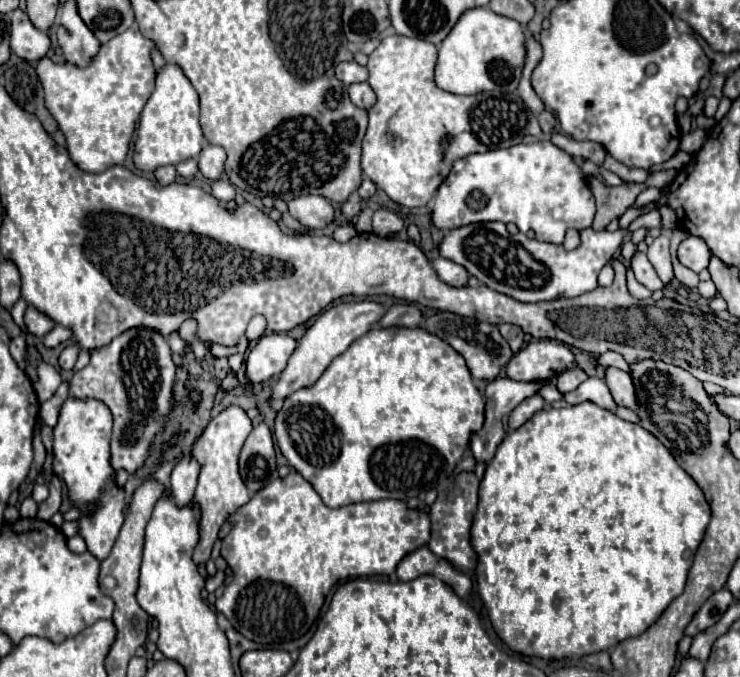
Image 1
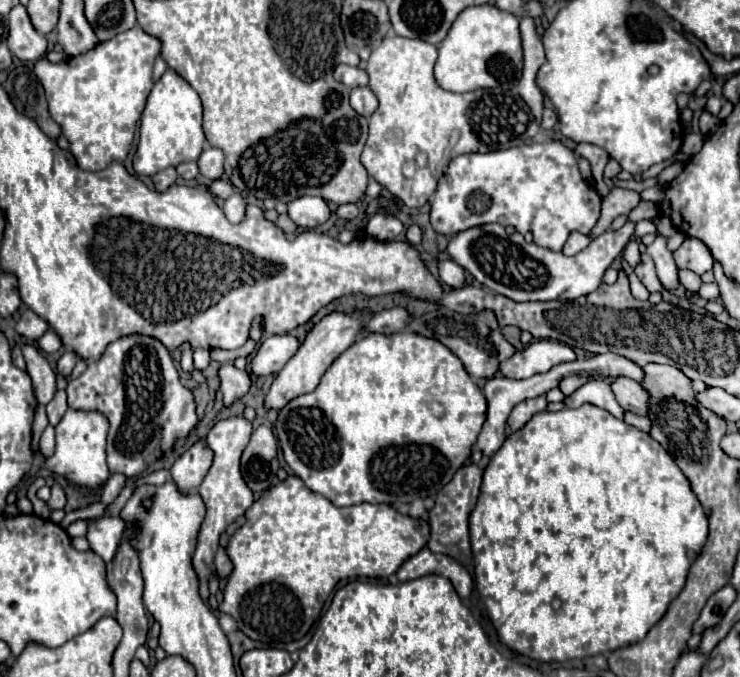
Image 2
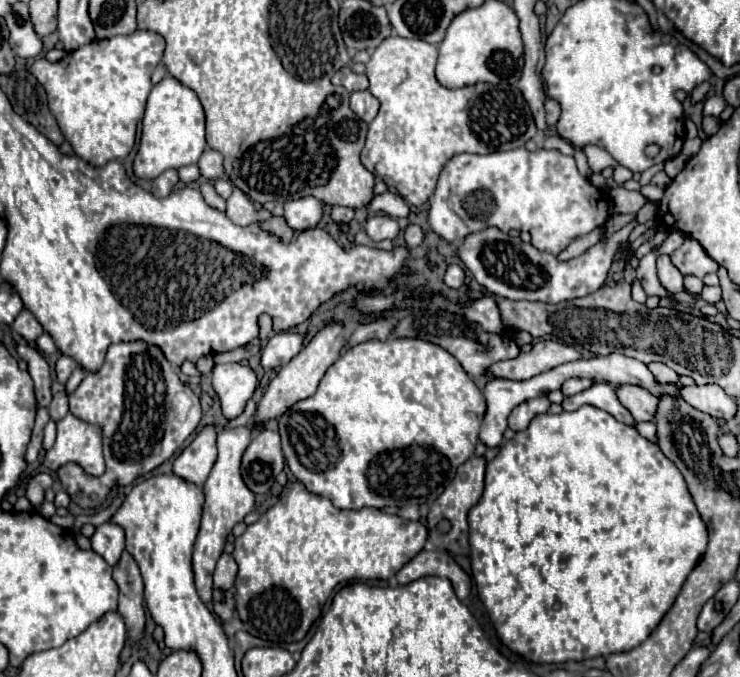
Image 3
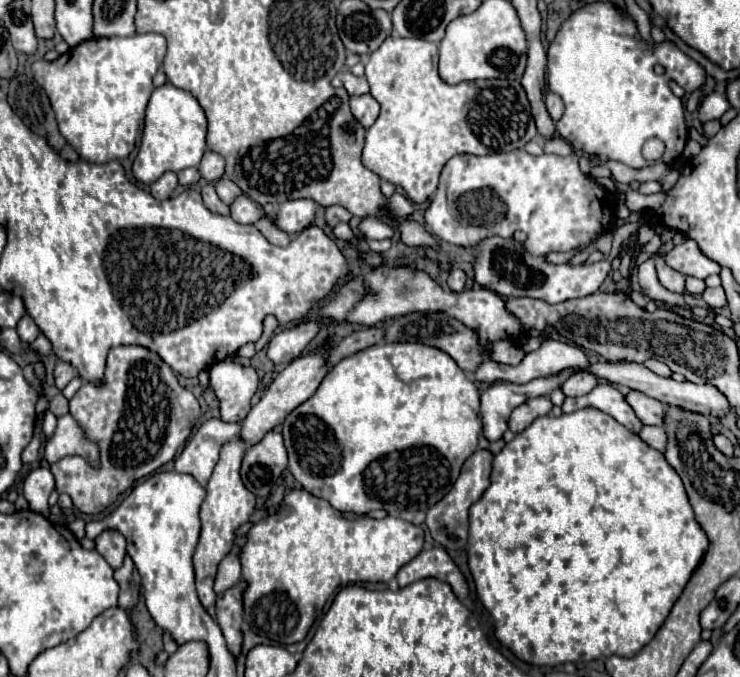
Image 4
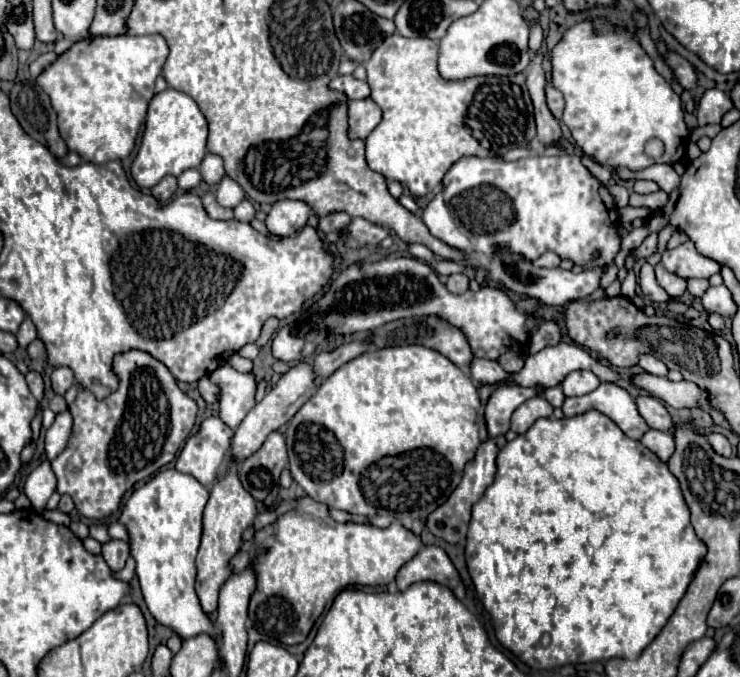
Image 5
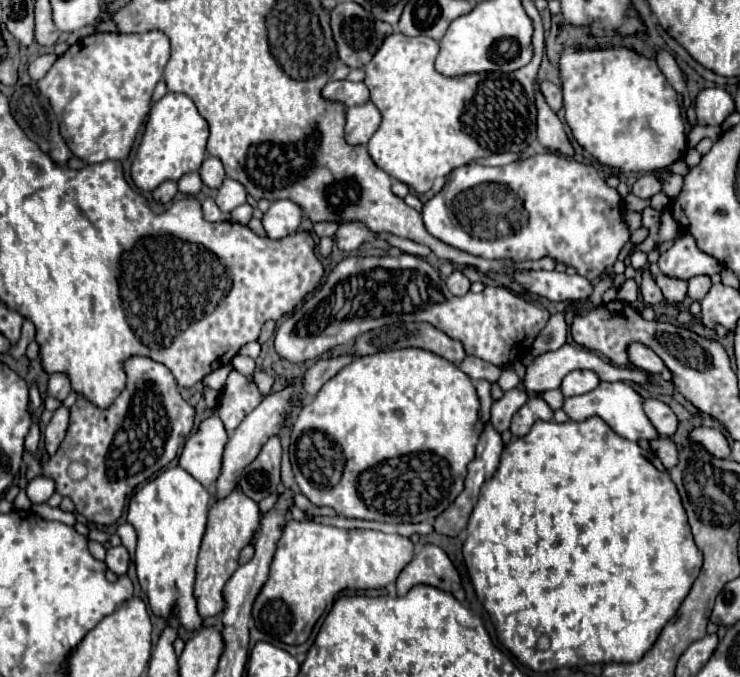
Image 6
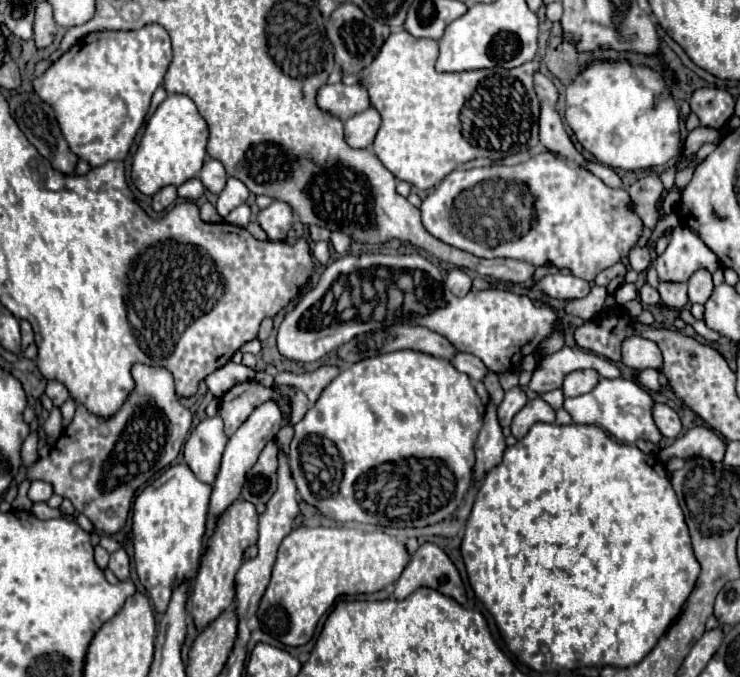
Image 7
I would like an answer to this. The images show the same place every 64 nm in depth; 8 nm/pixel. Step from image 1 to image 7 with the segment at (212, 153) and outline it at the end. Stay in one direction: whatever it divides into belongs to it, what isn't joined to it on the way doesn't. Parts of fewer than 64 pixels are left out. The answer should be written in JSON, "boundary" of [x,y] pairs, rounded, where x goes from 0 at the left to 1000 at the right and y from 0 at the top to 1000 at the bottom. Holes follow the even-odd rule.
{"boundary":[[[281,233],[281,236],[276,239],[273,251],[270,251],[270,266],[273,266],[273,272],[276,272],[284,284],[297,287],[297,284],[303,281],[303,275],[305,275],[308,257],[305,257],[303,245],[300,245],[295,236]]]}

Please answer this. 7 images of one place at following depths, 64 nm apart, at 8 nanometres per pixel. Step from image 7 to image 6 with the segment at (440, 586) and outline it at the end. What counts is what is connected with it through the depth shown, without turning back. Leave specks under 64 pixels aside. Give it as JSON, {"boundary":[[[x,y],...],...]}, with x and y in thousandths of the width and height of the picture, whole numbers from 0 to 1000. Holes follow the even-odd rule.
{"boundary":[[[573,804],[557,830],[541,845],[535,857],[538,880],[546,880],[554,869],[565,863],[578,863],[592,871],[611,877],[616,886],[627,889],[627,869],[619,842],[595,806]]]}

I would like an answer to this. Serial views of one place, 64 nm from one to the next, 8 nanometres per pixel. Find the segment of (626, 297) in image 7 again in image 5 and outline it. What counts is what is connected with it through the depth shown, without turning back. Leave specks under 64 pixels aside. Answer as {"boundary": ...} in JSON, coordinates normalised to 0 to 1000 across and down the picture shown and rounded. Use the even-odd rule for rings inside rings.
{"boundary":[[[854,399],[849,400],[845,414],[839,418],[838,434],[851,443],[859,437],[861,409]]]}

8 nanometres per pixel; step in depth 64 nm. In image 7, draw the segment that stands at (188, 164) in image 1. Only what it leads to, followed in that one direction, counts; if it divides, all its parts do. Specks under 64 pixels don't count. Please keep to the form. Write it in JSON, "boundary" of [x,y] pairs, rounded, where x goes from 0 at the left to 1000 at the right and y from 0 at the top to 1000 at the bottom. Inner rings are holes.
{"boundary":[[[259,263],[254,269],[249,269],[246,275],[241,275],[241,290],[246,295],[257,295],[257,298],[265,298],[270,290],[276,287],[276,275],[268,263]]]}

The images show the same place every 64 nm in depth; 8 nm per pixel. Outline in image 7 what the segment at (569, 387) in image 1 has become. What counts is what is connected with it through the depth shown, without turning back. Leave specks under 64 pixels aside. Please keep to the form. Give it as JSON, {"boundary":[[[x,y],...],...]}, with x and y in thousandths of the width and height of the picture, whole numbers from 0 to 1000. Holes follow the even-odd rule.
{"boundary":[[[778,547],[765,555],[759,579],[765,588],[795,582],[811,561],[811,552],[805,547]]]}

